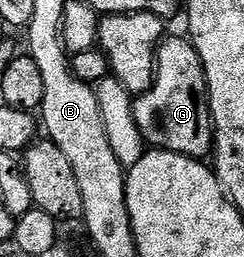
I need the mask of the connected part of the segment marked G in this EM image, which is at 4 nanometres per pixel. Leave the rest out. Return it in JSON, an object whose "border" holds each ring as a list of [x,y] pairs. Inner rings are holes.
{"border":[[[185,35],[169,36],[157,45],[152,86],[134,100],[136,126],[143,141],[155,149],[206,158],[214,147],[214,121],[210,119],[204,66],[191,40]]]}

